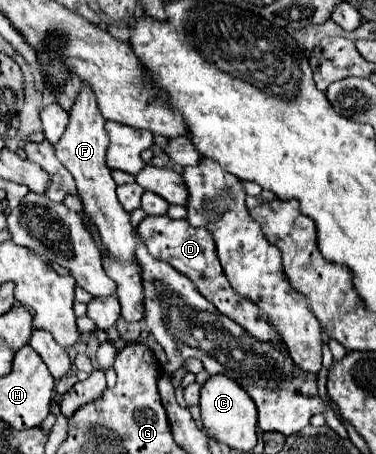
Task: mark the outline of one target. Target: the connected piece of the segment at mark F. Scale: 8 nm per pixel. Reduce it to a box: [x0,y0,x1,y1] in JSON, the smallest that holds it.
[53,87,145,321]

